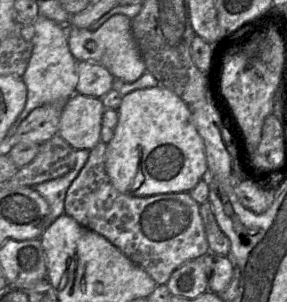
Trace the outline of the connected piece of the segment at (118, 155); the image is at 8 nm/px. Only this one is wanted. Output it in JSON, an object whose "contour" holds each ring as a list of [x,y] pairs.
{"contour":[[[161,85],[133,90],[122,96],[113,136],[106,146],[105,169],[112,185],[129,196],[189,192],[208,176],[204,141],[193,123],[189,106],[178,95]]]}

